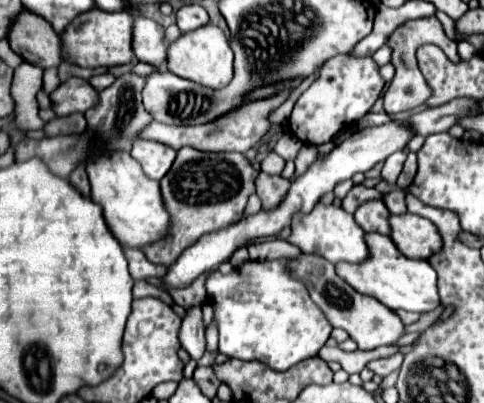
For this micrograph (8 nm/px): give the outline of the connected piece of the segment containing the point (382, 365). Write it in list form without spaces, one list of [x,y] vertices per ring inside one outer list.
[[[398,352],[396,355],[389,358],[372,360],[367,364],[367,368],[372,370],[375,374],[385,377],[391,372],[399,370],[403,359],[404,355]]]

